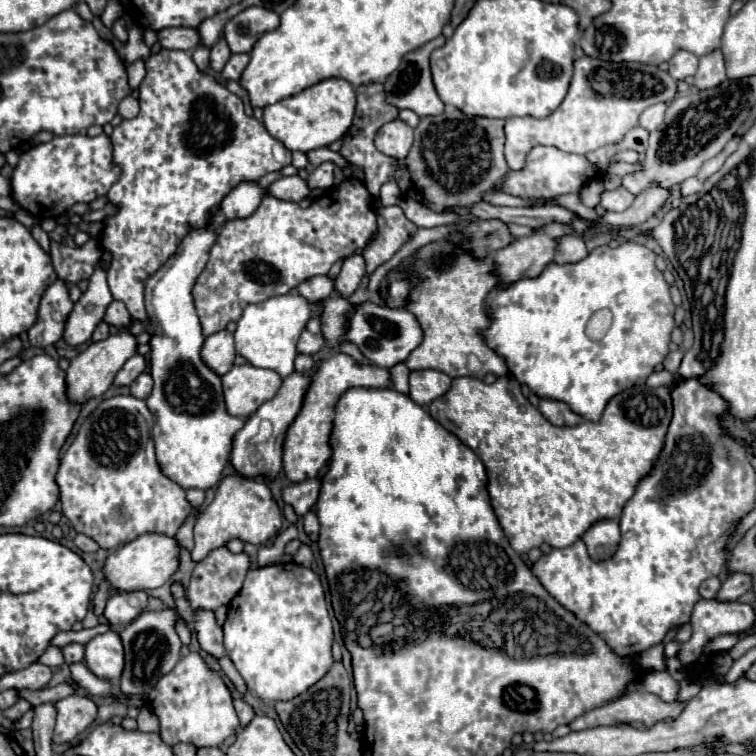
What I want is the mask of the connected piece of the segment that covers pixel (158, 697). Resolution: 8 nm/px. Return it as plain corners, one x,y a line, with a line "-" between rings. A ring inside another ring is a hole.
188,654
176,664
172,674
166,674
152,694
148,694
148,704
160,720
160,738
174,746
178,742
202,746
220,746
238,728
238,716
232,706
232,696
222,682
222,678
212,672
198,654

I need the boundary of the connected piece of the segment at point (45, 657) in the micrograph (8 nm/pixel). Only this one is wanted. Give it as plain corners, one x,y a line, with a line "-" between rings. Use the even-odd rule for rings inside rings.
50,646
40,658
38,658
40,664
46,664
46,666
62,666
64,664
64,656
60,652
60,648
54,648

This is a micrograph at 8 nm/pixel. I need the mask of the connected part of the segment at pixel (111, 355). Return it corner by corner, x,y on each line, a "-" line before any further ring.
120,328
118,336
110,336
102,342
90,344
70,362
70,368
66,370
66,398
72,404
84,404
92,398
100,398
112,386
116,372
124,366
124,362
130,356
134,356
134,352
136,352
136,338
128,334
126,328

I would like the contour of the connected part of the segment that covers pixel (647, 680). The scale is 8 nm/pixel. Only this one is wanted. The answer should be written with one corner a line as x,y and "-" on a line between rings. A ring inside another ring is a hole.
666,670
650,672
642,680
644,688
656,696
660,696
664,702
674,702
680,694
680,682
674,680

